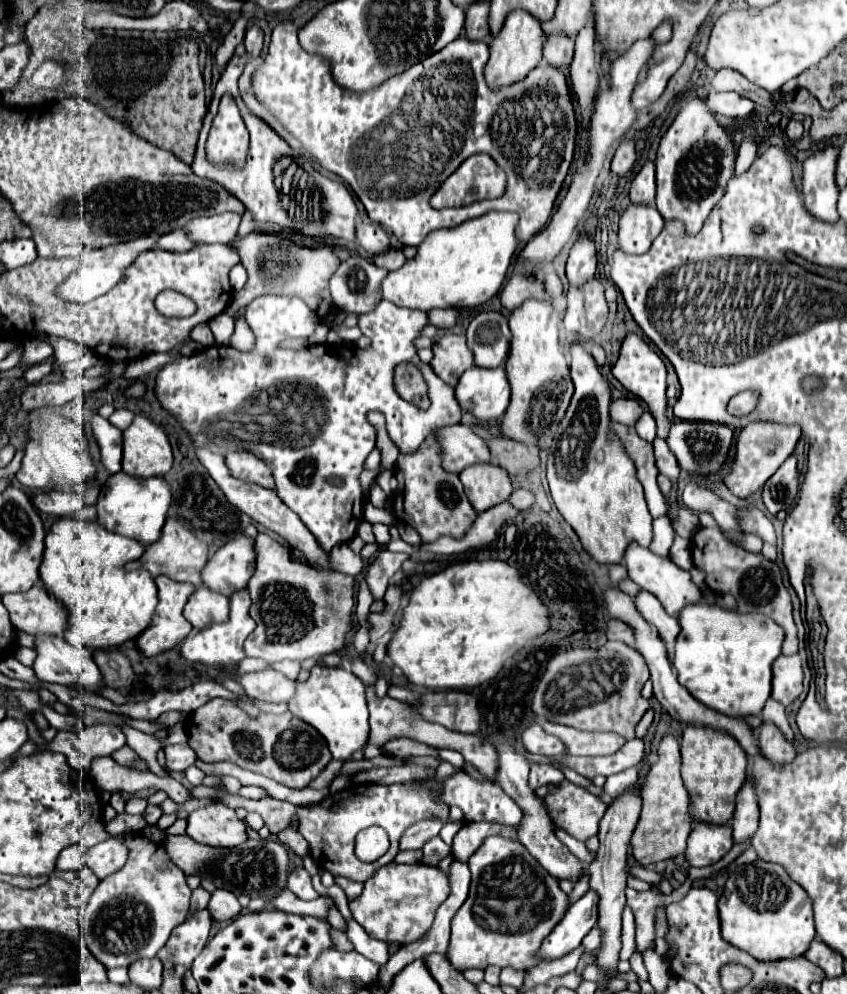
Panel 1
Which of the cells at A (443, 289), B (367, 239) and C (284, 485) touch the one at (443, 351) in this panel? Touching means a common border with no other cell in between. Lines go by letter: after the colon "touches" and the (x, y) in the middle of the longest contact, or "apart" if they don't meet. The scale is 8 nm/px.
A: apart
B: apart
C: touches (439, 376)

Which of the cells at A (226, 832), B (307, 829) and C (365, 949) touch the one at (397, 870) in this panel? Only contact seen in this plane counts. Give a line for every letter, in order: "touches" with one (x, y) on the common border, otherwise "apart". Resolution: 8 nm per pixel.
A: apart
B: touches (377, 869)
C: touches (369, 934)

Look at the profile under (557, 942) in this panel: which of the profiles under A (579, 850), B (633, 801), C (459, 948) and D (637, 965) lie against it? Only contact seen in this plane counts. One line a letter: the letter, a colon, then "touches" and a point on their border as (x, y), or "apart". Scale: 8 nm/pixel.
A: apart
B: touches (596, 904)
C: touches (549, 933)
D: apart

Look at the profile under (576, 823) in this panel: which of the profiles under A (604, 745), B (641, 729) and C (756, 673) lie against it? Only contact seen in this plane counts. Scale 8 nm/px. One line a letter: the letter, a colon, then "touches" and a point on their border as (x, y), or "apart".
A: apart
B: apart
C: apart

